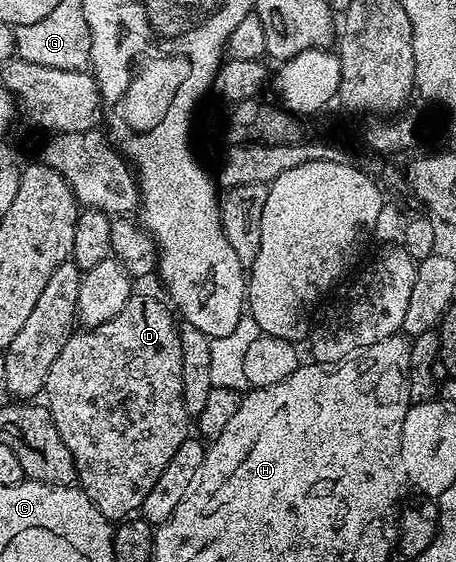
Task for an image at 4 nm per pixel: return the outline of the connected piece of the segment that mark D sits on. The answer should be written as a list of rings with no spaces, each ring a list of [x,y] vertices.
[[[131,295],[116,318],[70,335],[60,354],[56,354],[52,370],[48,370],[44,404],[50,409],[56,430],[60,430],[60,438],[64,438],[64,446],[68,446],[68,454],[72,454],[77,487],[111,522],[133,517],[141,509],[148,490],[160,478],[164,466],[172,462],[172,454],[188,439],[180,378],[179,325],[174,324],[175,317],[167,308],[154,296]]]

